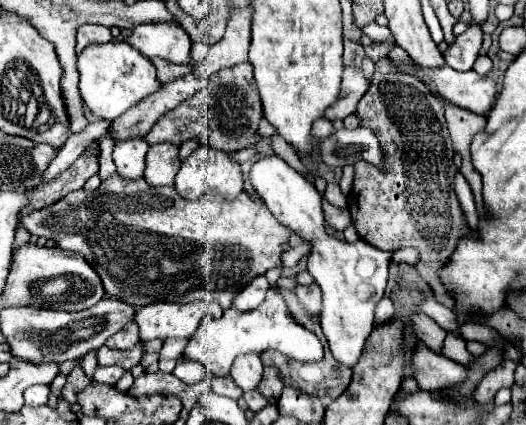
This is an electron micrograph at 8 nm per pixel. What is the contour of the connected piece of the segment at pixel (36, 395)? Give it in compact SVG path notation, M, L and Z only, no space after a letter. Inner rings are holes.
M29 386L23 392L27 406L43 406L47 402L47 396L49 396L49 386Z

